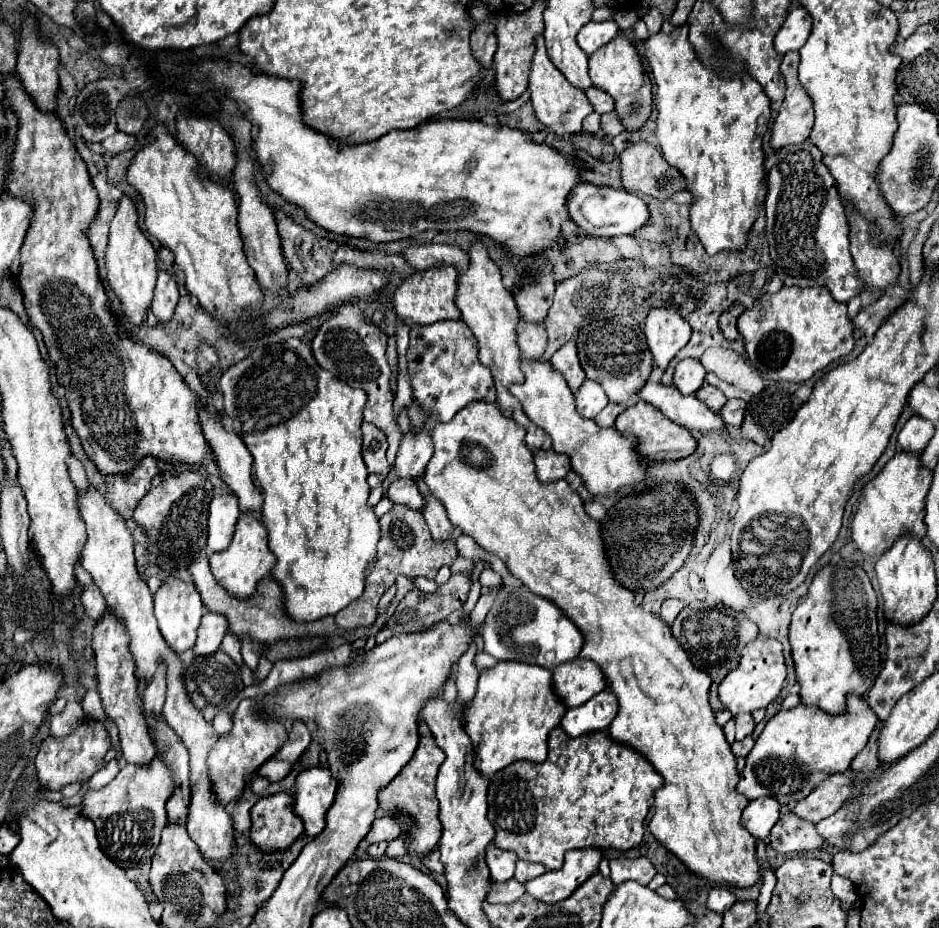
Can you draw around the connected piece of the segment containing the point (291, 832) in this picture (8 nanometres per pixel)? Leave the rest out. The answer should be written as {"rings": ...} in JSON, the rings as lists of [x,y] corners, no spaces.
{"rings":[[[291,793],[261,797],[251,809],[251,821],[251,841],[265,855],[289,849],[303,835],[303,823],[293,815]]]}

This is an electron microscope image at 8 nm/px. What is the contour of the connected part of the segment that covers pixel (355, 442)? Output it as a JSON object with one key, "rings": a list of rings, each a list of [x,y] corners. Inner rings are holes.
{"rings":[[[287,339],[283,343],[271,343],[271,345],[257,345],[245,359],[239,363],[231,365],[219,379],[219,391],[223,393],[223,413],[233,421],[235,433],[243,439],[247,449],[253,455],[253,467],[255,467],[255,477],[259,485],[263,487],[263,511],[261,511],[261,521],[269,531],[269,547],[273,555],[277,557],[277,565],[273,567],[273,577],[281,583],[285,591],[285,611],[295,619],[295,621],[315,621],[325,615],[335,615],[343,607],[347,607],[351,601],[361,597],[363,593],[363,579],[367,565],[375,559],[375,549],[379,541],[379,519],[373,513],[373,509],[367,509],[367,497],[369,497],[369,487],[367,487],[367,467],[361,457],[361,423],[363,423],[363,409],[365,409],[365,391],[349,387],[341,383],[335,375],[329,375],[315,359],[311,345],[301,341],[301,339]]]}

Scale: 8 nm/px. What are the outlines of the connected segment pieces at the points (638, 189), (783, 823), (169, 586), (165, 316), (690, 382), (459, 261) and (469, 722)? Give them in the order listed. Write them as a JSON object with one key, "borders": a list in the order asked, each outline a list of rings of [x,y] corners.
{"borders":[[[[647,141],[627,147],[619,159],[623,187],[631,193],[645,193],[665,201],[685,189],[685,177],[665,163],[661,151]]],[[[787,811],[771,829],[769,845],[779,853],[795,853],[825,847],[823,837],[815,831],[815,825],[799,819],[791,811]]],[[[169,577],[155,593],[155,617],[159,623],[159,631],[175,653],[183,653],[195,645],[201,615],[203,615],[203,603],[191,583]]],[[[159,271],[159,279],[157,279],[157,287],[155,287],[155,299],[151,305],[151,311],[159,319],[159,323],[171,321],[173,311],[177,307],[177,301],[179,301],[177,283],[173,281],[173,277],[167,271]]],[[[683,359],[677,367],[675,367],[675,375],[673,375],[673,385],[689,395],[689,393],[695,393],[701,385],[703,385],[703,379],[705,379],[705,369],[703,365],[697,361],[697,359]]],[[[419,245],[419,247],[405,249],[403,255],[415,269],[431,269],[431,267],[451,265],[459,273],[463,273],[469,267],[467,253],[453,245]]],[[[499,661],[495,667],[479,673],[477,693],[465,709],[465,731],[473,741],[473,755],[475,755],[473,765],[481,775],[493,777],[497,771],[521,759],[533,763],[543,763],[547,759],[547,735],[551,729],[555,729],[555,725],[559,725],[563,707],[563,703],[559,703],[559,699],[553,693],[555,691],[551,683],[551,671],[543,667]]]]}

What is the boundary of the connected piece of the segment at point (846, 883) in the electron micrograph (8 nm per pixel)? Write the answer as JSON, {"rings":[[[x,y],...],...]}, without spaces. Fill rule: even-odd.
{"rings":[[[836,874],[832,875],[831,890],[843,903],[853,903],[858,899],[858,893],[855,886],[849,879],[843,876]]]}

